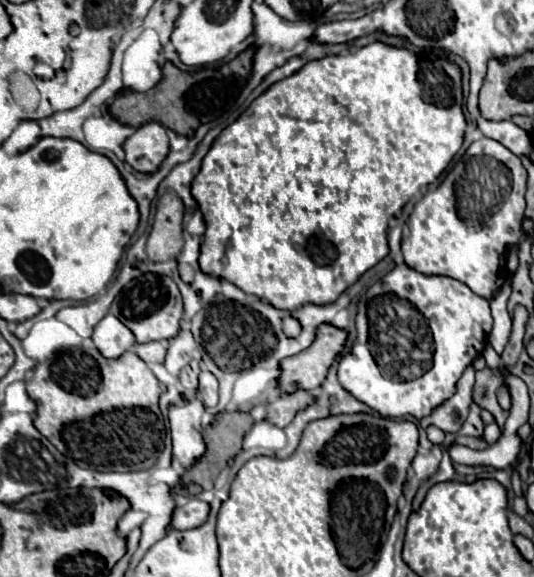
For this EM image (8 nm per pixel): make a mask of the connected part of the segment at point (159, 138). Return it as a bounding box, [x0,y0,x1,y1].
[125,121,169,173]

